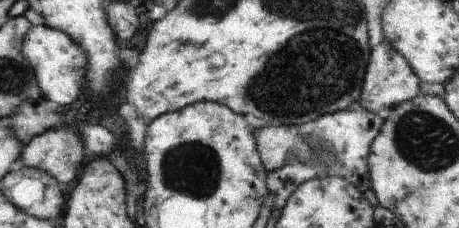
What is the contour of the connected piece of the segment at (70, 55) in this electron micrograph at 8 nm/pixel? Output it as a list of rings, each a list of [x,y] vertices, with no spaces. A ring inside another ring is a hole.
[[[46,25],[31,26],[21,41],[19,52],[28,62],[32,75],[44,100],[54,100],[58,104],[70,104],[78,98],[80,88],[84,86],[86,78],[86,68],[88,68],[88,56],[84,54],[82,46],[74,42],[66,32],[56,30]]]

